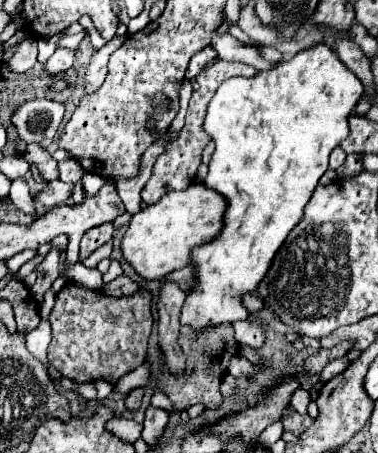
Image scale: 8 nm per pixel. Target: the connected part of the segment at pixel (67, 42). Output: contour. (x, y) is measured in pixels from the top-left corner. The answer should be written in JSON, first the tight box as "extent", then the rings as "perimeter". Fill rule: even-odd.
{"extent":[56,32,85,49],"perimeter":[[[80,32],[74,35],[68,35],[59,41],[56,48],[77,49],[80,42],[84,38],[84,35],[85,32]]]}

